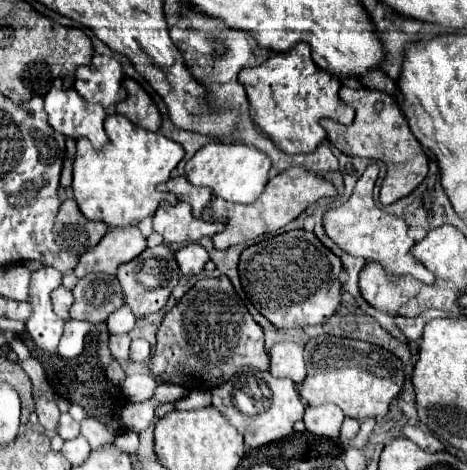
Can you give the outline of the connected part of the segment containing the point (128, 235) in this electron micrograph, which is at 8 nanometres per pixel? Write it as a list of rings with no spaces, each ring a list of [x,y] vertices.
[[[130,224],[122,228],[110,228],[108,234],[104,234],[104,238],[92,250],[80,256],[74,274],[78,278],[90,272],[116,274],[120,264],[140,256],[142,250],[146,250],[146,238],[136,226]]]

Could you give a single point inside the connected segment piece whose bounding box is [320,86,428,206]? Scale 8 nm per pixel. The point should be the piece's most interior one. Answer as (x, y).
(380, 131)

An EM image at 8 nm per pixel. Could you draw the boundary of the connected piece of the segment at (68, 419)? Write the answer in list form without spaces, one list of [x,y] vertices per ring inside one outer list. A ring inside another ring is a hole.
[[[62,414],[60,416],[60,424],[58,424],[58,434],[64,440],[70,440],[70,438],[74,438],[74,436],[80,434],[80,424],[70,414]]]

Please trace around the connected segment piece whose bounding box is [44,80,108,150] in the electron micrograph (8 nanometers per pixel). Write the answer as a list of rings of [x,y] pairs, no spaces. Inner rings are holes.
[[[56,80],[52,90],[44,96],[44,108],[48,112],[50,126],[70,138],[88,138],[96,150],[104,148],[108,138],[102,122],[106,112],[100,104],[84,100],[74,88],[64,90],[62,80]]]

